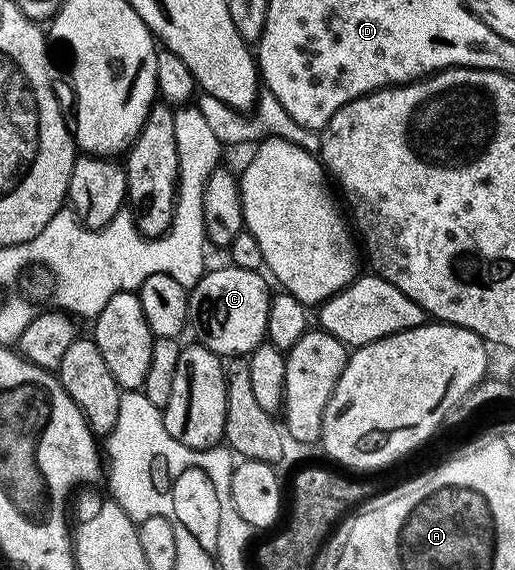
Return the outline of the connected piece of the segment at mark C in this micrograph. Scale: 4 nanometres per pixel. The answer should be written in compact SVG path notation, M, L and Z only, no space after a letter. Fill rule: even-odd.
M224 264L218 270L206 269L201 278L189 290L189 326L197 333L196 341L211 352L220 354L222 359L232 360L248 356L267 338L267 312L271 291L265 283L266 275L256 270Z

